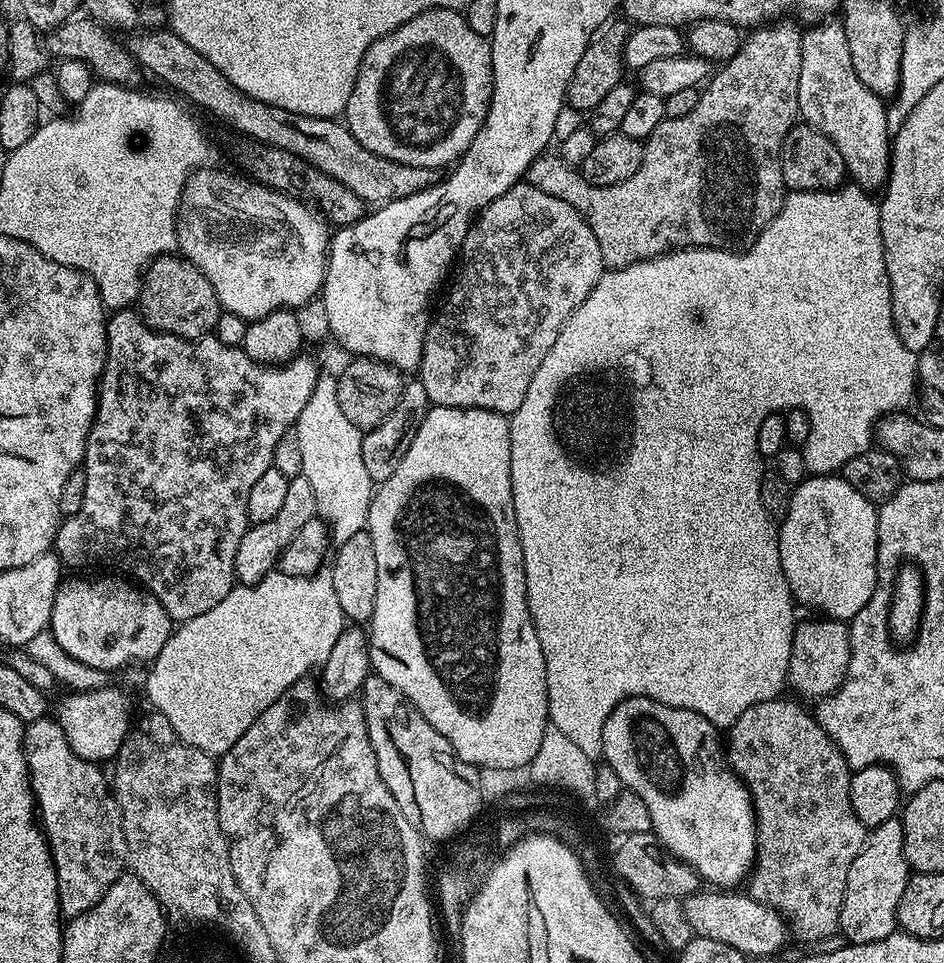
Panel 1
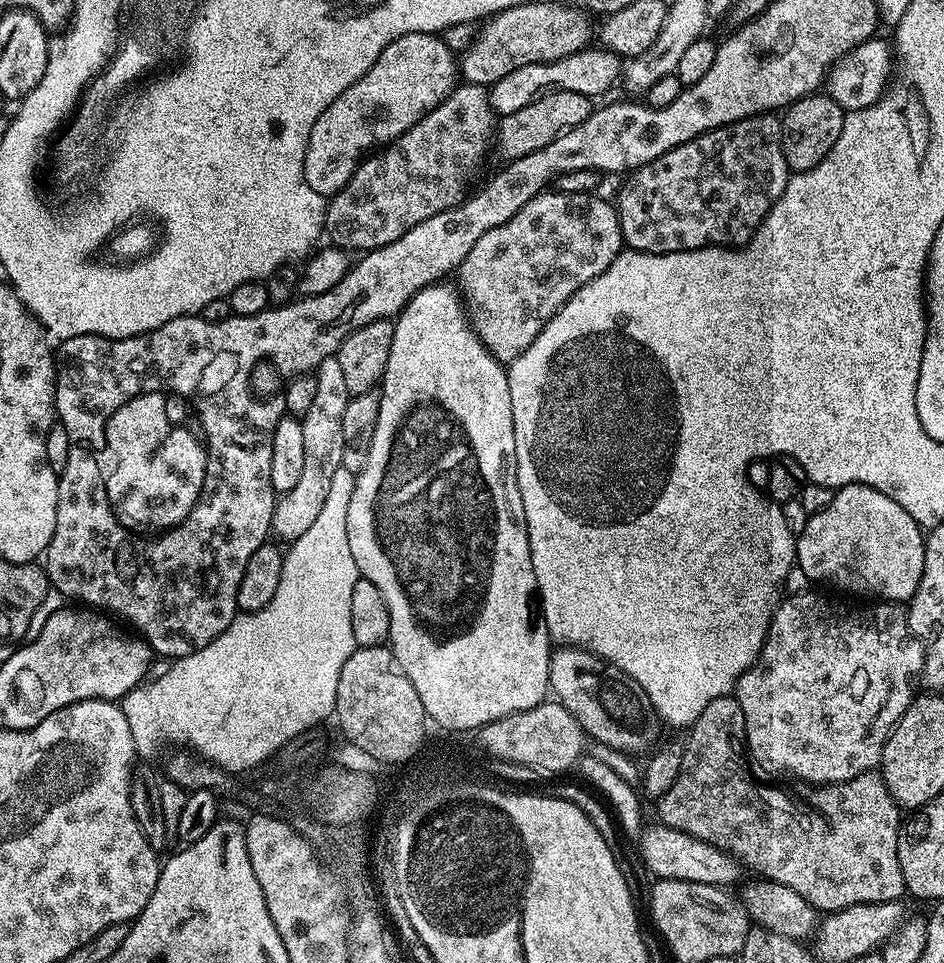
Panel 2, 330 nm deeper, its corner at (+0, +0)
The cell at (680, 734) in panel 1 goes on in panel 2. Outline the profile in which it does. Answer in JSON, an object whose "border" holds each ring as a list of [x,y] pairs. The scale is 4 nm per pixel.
{"border":[[[571,646],[553,651],[552,660],[548,664],[548,687],[551,695],[563,708],[570,710],[570,714],[580,723],[585,737],[592,739],[593,736],[597,740],[597,745],[625,754],[635,754],[634,752],[648,754],[653,751],[652,743],[659,738],[660,728],[662,729],[660,715],[654,710],[646,690],[642,690],[642,686],[638,686],[638,682],[634,682],[634,678],[630,678],[622,670],[606,666],[606,661],[601,656]]]}

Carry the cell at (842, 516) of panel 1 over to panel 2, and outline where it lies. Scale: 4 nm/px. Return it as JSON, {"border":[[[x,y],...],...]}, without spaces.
{"border":[[[846,484],[833,491],[830,506],[809,515],[806,530],[802,530],[796,537],[795,563],[804,571],[805,578],[813,580],[816,584],[829,584],[830,587],[837,588],[840,592],[849,592],[852,596],[877,596],[875,599],[880,602],[908,602],[918,590],[918,582],[922,578],[925,539],[925,533],[920,525],[914,522],[914,518],[910,518],[910,514],[906,514],[906,510],[902,510],[902,506],[898,506],[898,502],[894,502],[894,498],[886,498],[886,494],[865,484]]]}

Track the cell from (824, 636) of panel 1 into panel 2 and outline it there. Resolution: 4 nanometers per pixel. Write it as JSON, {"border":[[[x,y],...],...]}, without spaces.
{"border":[[[796,592],[793,596],[785,595],[776,605],[776,612],[768,627],[768,637],[760,656],[747,668],[740,681],[736,684],[734,695],[736,701],[742,706],[744,719],[744,734],[746,748],[753,761],[761,760],[764,764],[773,764],[776,768],[785,768],[804,780],[809,780],[809,785],[823,786],[826,784],[841,784],[863,772],[879,769],[884,743],[892,728],[902,718],[908,705],[914,699],[912,692],[912,679],[919,677],[924,671],[924,646],[917,640],[908,625],[908,614],[905,605],[900,602],[880,602],[877,608],[851,608],[848,604],[839,604],[828,596],[819,596],[816,592]]]}

